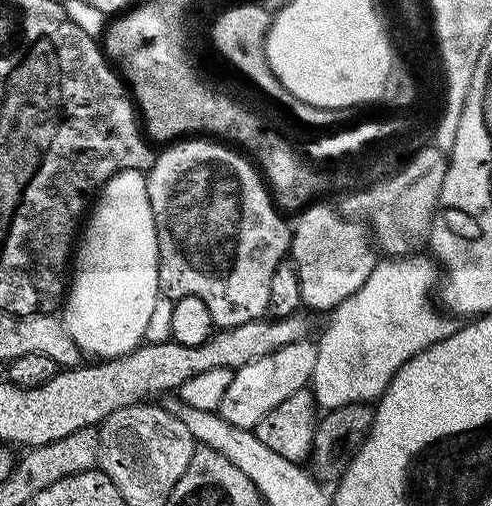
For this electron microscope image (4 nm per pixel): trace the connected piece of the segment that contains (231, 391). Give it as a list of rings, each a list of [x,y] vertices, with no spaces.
[[[301,339],[292,345],[284,345],[284,349],[276,349],[276,353],[268,353],[268,357],[260,357],[260,361],[252,361],[248,365],[239,367],[232,377],[232,385],[224,393],[220,414],[233,427],[252,429],[280,401],[292,397],[292,393],[305,391],[311,386],[316,369],[317,342]]]

